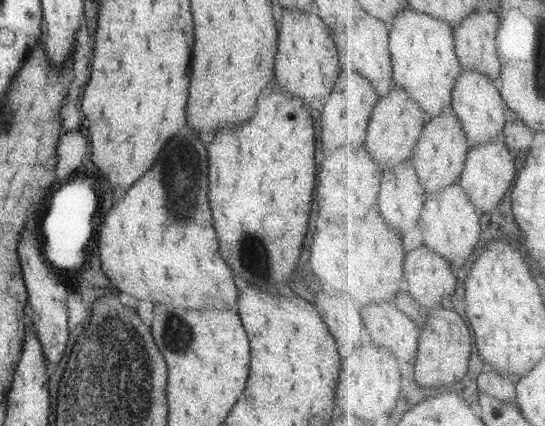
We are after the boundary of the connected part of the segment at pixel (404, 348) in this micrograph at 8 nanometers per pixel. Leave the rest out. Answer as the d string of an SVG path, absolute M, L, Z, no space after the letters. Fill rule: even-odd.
M394 302L366 306L364 318L374 340L390 346L400 358L412 362L414 356L420 352L422 330ZM382 314L386 314L386 320L382 320Z

